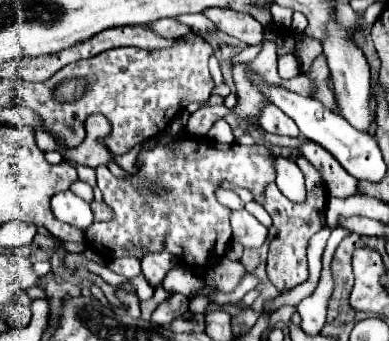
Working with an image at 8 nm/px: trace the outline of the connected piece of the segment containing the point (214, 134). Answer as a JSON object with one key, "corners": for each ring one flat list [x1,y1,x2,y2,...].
{"corners":[[218,120,207,134,209,139,218,143,231,144,234,142,234,135,229,124,224,120]]}

